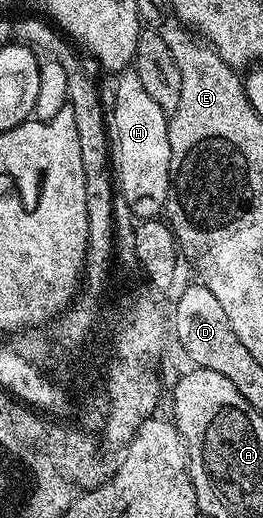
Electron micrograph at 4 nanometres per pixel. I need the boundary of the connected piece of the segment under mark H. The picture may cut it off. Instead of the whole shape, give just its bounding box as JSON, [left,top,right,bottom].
[107,71,169,219]

